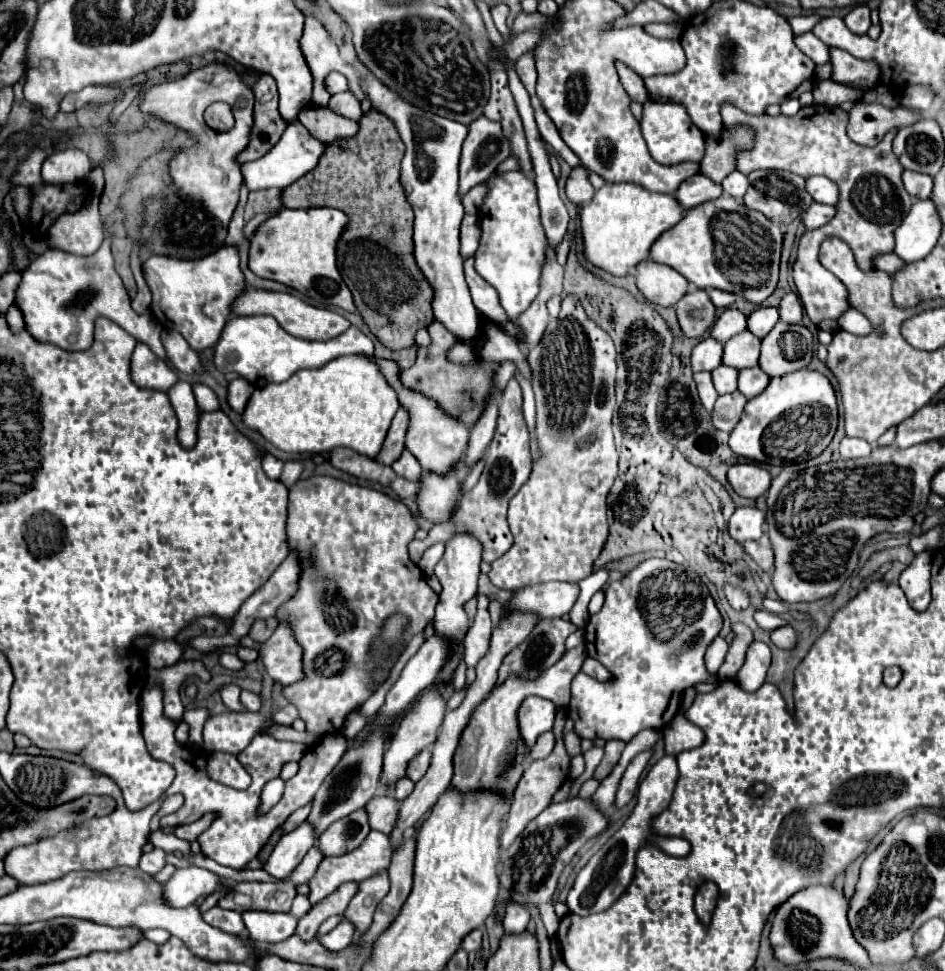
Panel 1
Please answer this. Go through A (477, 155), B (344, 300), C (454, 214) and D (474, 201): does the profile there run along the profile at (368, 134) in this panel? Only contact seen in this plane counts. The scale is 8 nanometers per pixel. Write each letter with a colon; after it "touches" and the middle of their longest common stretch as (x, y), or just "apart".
A: apart
B: touches (336, 244)
C: touches (403, 184)
D: apart

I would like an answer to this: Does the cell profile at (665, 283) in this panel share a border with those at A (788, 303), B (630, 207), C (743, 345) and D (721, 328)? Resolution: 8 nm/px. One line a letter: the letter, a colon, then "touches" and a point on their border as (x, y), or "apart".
A: apart
B: touches (638, 263)
C: apart
D: apart

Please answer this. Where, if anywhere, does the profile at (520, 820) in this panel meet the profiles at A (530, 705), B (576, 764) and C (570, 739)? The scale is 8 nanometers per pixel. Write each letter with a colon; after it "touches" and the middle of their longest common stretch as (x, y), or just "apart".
A: touches (554, 719)
B: touches (568, 769)
C: touches (565, 748)

